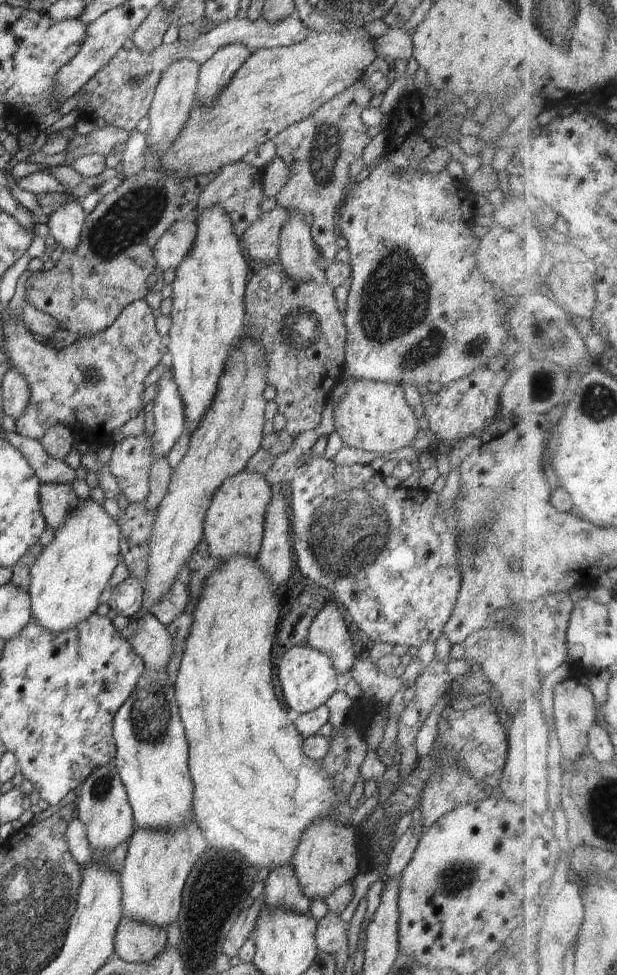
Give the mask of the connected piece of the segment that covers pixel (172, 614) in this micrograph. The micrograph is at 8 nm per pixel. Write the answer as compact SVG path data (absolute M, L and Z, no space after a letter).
M184 566L180 576L172 584L172 590L168 590L168 594L160 598L160 602L152 604L150 613L161 624L168 626L172 620L185 613L190 599L190 572L187 566Z

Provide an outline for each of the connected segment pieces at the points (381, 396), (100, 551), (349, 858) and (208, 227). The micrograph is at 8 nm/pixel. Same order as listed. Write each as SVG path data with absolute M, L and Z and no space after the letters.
M353 380L345 385L344 398L334 405L334 430L346 447L384 456L393 451L402 452L415 440L419 432L418 418L400 385L368 380Z
M90 498L82 499L82 502L78 502L78 506L72 510L72 514L64 520L62 528L54 532L52 543L43 548L42 554L30 568L27 594L33 619L53 635L72 630L82 620L88 620L100 606L98 600L103 590L109 585L110 578L119 564L119 554L120 530L117 522L105 512L102 505Z
M338 819L320 822L316 820L310 824L304 834L300 836L300 842L296 846L296 852L292 856L292 868L300 886L300 892L312 900L325 901L338 886L354 880L357 876L358 861L362 858L362 851L356 843L356 830L346 828Z
M206 208L192 221L198 232L188 256L176 268L176 279L172 282L172 327L167 342L172 356L171 373L184 404L190 433L200 426L208 406L212 406L228 352L247 336L244 296L248 284L248 259L224 208Z

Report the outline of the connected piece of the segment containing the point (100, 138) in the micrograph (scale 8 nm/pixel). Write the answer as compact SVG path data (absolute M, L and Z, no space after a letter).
M106 125L104 128L98 127L89 134L77 135L69 141L68 148L66 148L66 159L62 164L70 164L72 160L83 155L97 153L106 157L111 152L124 152L130 134L128 130Z

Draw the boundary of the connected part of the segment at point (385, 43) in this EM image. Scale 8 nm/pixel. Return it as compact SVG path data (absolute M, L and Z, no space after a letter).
M391 29L381 38L373 39L374 52L385 60L409 60L413 55L413 36L403 29Z

